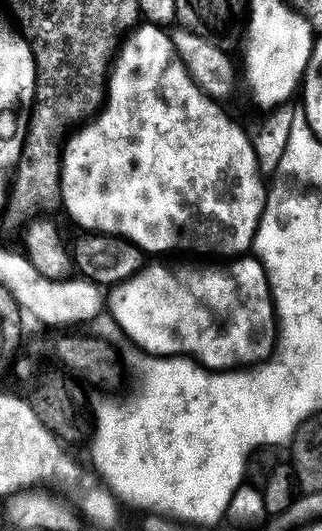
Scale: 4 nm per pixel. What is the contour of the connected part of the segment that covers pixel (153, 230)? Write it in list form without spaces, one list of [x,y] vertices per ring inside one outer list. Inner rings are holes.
[[[142,25],[123,42],[110,73],[108,98],[100,114],[93,121],[87,122],[77,133],[69,136],[62,152],[62,207],[83,227],[83,232],[116,235],[119,239],[134,243],[144,253],[150,254],[151,251],[154,257],[166,257],[169,251],[195,251],[198,255],[245,256],[254,246],[268,194],[268,183],[257,163],[253,138],[249,134],[246,136],[245,129],[236,120],[230,119],[229,113],[222,108],[225,106],[219,100],[211,99],[199,87],[196,80],[186,71],[182,58],[174,47],[173,38],[166,34],[161,27]]]

